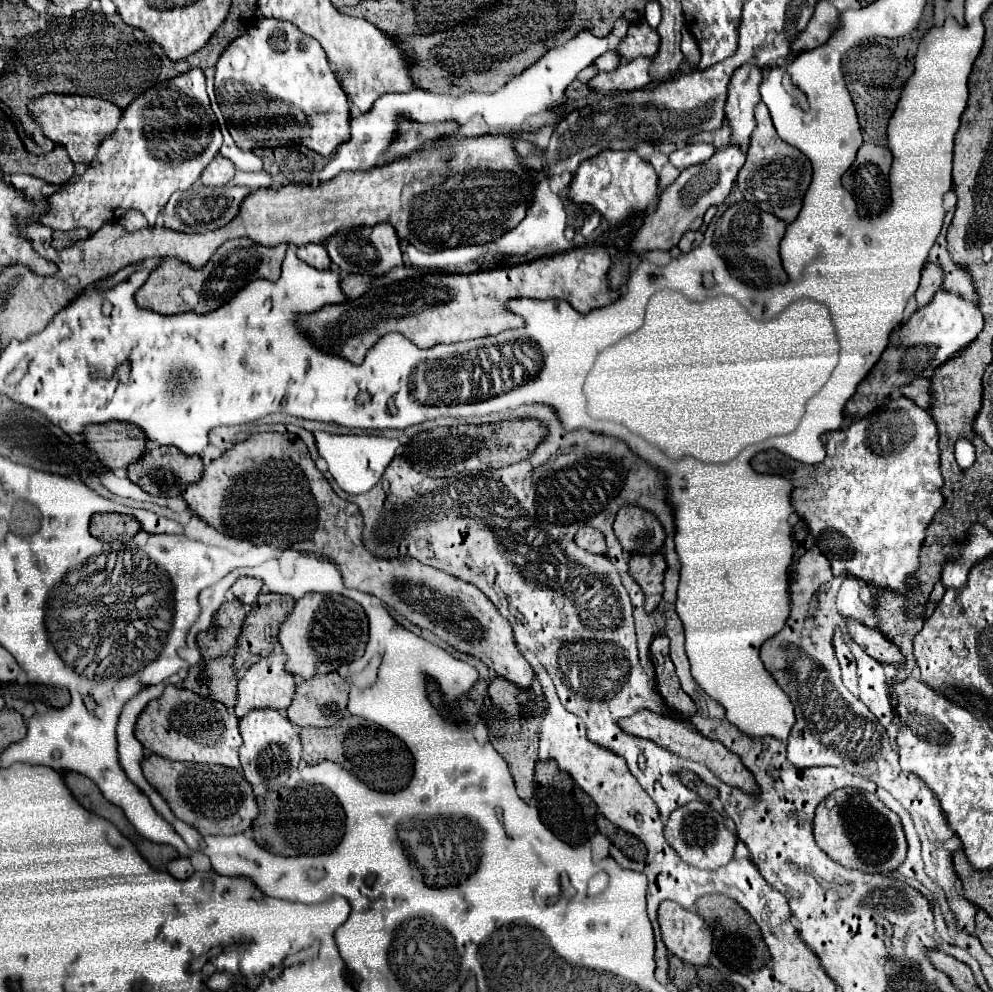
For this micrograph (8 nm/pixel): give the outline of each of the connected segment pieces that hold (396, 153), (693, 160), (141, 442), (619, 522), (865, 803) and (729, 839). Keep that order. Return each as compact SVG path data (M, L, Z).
M401 117L399 119L399 133L391 141L389 149L385 151L385 157L401 157L407 155L427 143L431 143L437 135L449 135L461 129L459 123L455 121L443 121L443 123L417 123L411 119Z
M695 143L695 145L685 145L677 151L673 151L669 155L669 161L677 167L677 169L687 169L699 163L709 161L715 155L715 147L709 143Z
M109 421L87 427L85 443L109 469L127 467L147 451L147 435L137 425L123 421Z
M635 505L619 509L613 531L623 551L629 555L653 555L665 541L665 531L659 521L649 511Z
M837 789L815 809L813 837L827 855L847 869L887 875L903 863L907 841L899 817L889 811L875 795L861 789Z
M689 801L669 815L665 825L665 841L685 863L697 869L713 871L727 865L733 859L737 837L727 829L723 815L713 811L703 801Z

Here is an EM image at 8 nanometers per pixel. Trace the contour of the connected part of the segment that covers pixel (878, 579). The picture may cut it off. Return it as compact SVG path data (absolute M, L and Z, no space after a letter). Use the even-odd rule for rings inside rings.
M907 397L889 399L885 407L871 411L871 415L853 421L851 425L823 435L827 449L825 459L815 465L797 465L787 459L783 477L793 485L791 505L795 513L807 523L821 553L829 559L833 575L847 571L853 577L871 581L877 587L893 587L905 593L907 577L919 567L919 547L925 537L925 525L943 505L943 477L939 473L939 435L933 419L925 409L917 407Z

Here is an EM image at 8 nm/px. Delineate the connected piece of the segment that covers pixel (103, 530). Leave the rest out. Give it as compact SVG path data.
M101 513L101 515L93 515L89 531L93 537L101 541L129 541L141 531L141 525L131 515Z

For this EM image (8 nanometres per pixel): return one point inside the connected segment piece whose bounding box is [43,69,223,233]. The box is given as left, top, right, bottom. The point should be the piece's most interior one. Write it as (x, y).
(165, 137)

